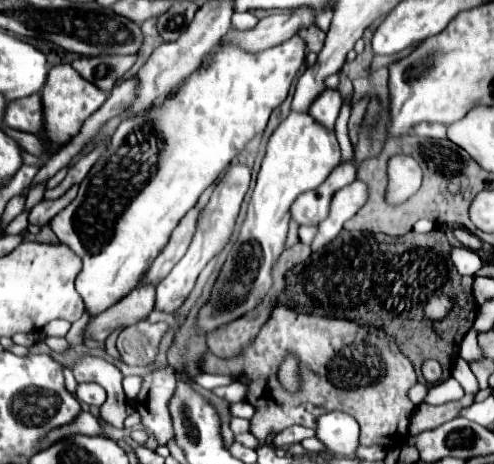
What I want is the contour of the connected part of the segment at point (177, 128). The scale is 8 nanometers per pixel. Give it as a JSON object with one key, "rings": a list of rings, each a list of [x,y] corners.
{"rings":[[[299,35],[257,53],[223,45],[211,55],[209,65],[195,69],[171,95],[155,103],[145,115],[137,115],[119,125],[105,153],[93,165],[87,179],[81,181],[79,193],[69,203],[69,209],[55,215],[51,221],[59,241],[83,261],[75,289],[83,297],[91,315],[109,309],[139,283],[143,271],[147,271],[155,255],[159,255],[167,245],[169,235],[197,203],[199,195],[219,177],[221,171],[227,169],[239,149],[243,149],[257,133],[265,131],[269,115],[285,101],[303,59],[305,43]]]}

